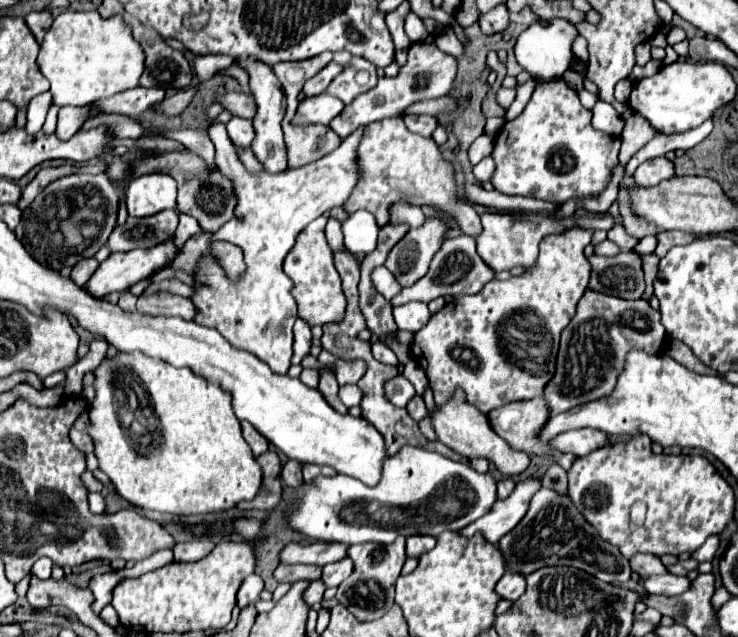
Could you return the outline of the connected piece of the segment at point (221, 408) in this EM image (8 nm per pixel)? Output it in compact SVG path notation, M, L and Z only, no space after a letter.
M118 352L114 358L106 356L100 362L100 366L94 370L94 390L96 390L96 396L94 396L94 402L88 408L90 424L86 428L86 434L94 442L94 454L98 458L98 468L102 472L106 472L106 476L114 484L116 492L124 500L128 500L130 504L136 504L136 506L142 506L142 508L148 508L148 510L176 514L176 516L208 514L208 512L234 508L236 502L252 500L260 492L262 470L260 470L258 462L254 460L254 454L252 454L250 446L242 438L240 420L234 416L234 410L232 410L232 396L228 392L222 392L222 388L218 388L218 384L210 384L208 380L202 380L200 376L194 376L194 372L190 372L190 368L174 368L172 364L166 364L164 360L150 358L150 356L142 354L142 352L132 352L132 354Z

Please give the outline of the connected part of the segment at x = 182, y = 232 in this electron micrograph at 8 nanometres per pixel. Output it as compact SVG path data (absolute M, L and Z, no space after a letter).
M180 214L180 224L178 224L178 230L176 230L176 236L174 236L174 246L176 246L176 250L182 250L182 246L186 244L186 240L188 240L190 236L196 236L198 232L200 232L198 222L196 222L192 216Z

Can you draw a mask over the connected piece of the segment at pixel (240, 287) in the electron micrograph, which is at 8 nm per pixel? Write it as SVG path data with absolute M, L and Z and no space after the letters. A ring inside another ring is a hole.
M214 124L208 128L208 136L216 148L216 166L232 180L238 196L234 218L214 232L212 240L224 240L242 248L246 272L240 276L240 280L232 282L220 264L206 252L198 260L194 272L194 292L190 296L192 304L198 308L194 322L218 330L226 340L230 340L230 344L234 344L234 348L242 348L258 356L272 368L272 372L286 374L290 368L292 326L298 318L296 300L290 294L292 282L284 274L282 262L294 246L296 236L312 220L330 212L334 206L342 206L344 200L348 200L358 180L358 166L354 160L362 130L364 128L358 128L322 160L302 168L284 170L280 174L256 174L246 170L246 166L240 162L224 124Z

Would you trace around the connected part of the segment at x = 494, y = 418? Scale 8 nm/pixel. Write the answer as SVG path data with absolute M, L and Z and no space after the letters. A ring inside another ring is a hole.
M534 398L534 400L522 400L522 402L512 402L512 404L506 404L498 410L492 410L488 414L490 418L490 424L492 428L496 430L498 436L502 436L512 448L516 450L522 450L522 452L528 452L528 454L536 454L536 456L542 456L542 458L550 458L554 464L562 466L564 470L570 470L572 462L576 460L577 456L574 454L560 454L556 448L550 448L550 442L544 442L540 440L540 430L546 426L546 420L550 418L550 406L546 404L546 400L542 398Z

